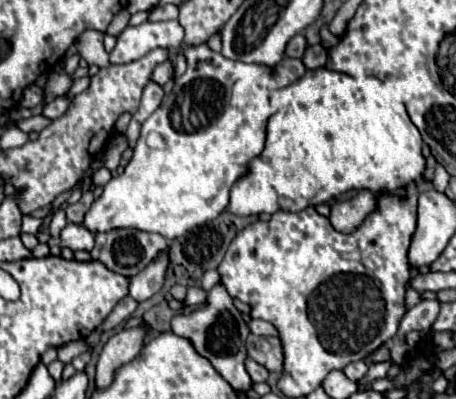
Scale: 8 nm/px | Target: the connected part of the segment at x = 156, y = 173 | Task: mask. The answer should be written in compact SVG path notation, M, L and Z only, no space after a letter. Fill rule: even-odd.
M207 45L189 47L183 55L187 59L187 71L175 79L171 95L165 95L159 109L141 125L141 137L133 147L133 157L125 165L123 175L119 173L113 177L83 215L81 225L91 233L139 229L159 233L165 239L177 239L193 227L219 217L229 203L231 185L243 175L243 169L247 169L247 161L263 151L265 123L271 115L269 93L291 85L305 73L303 61L291 57L285 57L275 69L267 69L263 65L231 61L221 53L211 51ZM153 135L159 137L161 145L151 143Z

